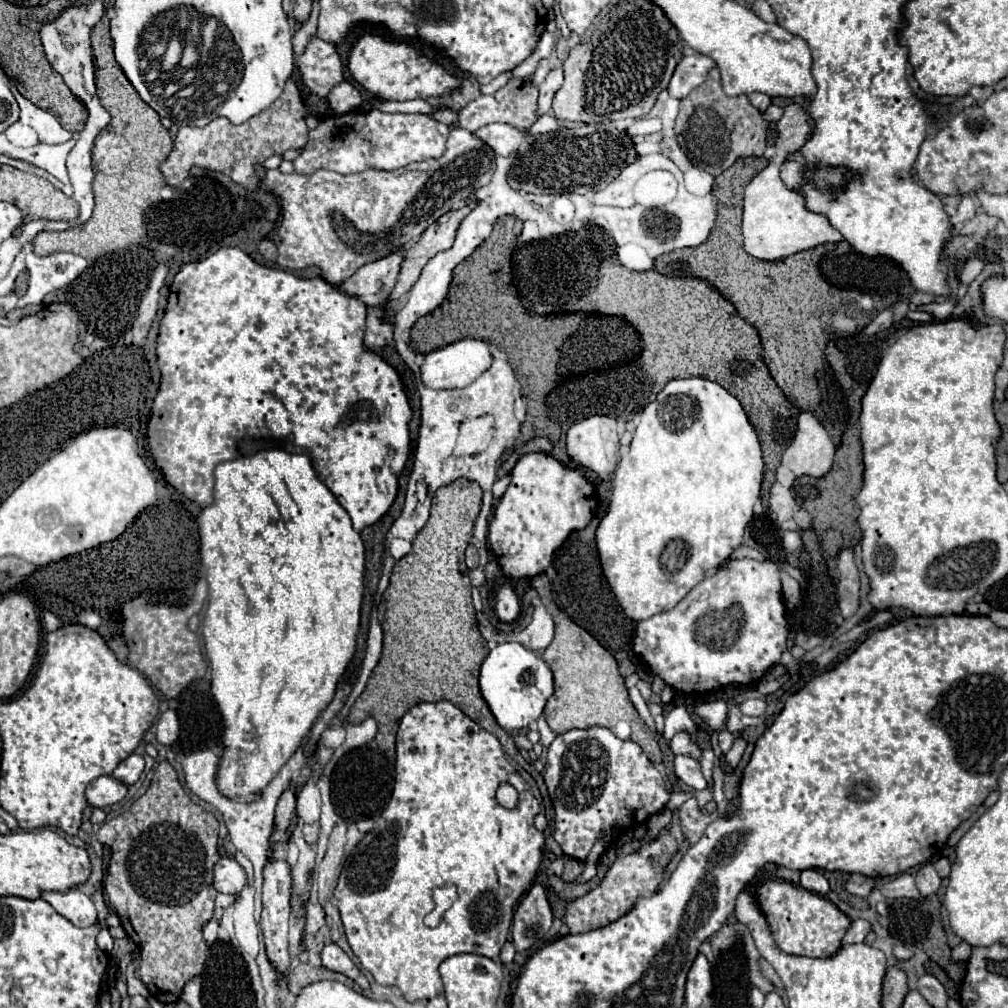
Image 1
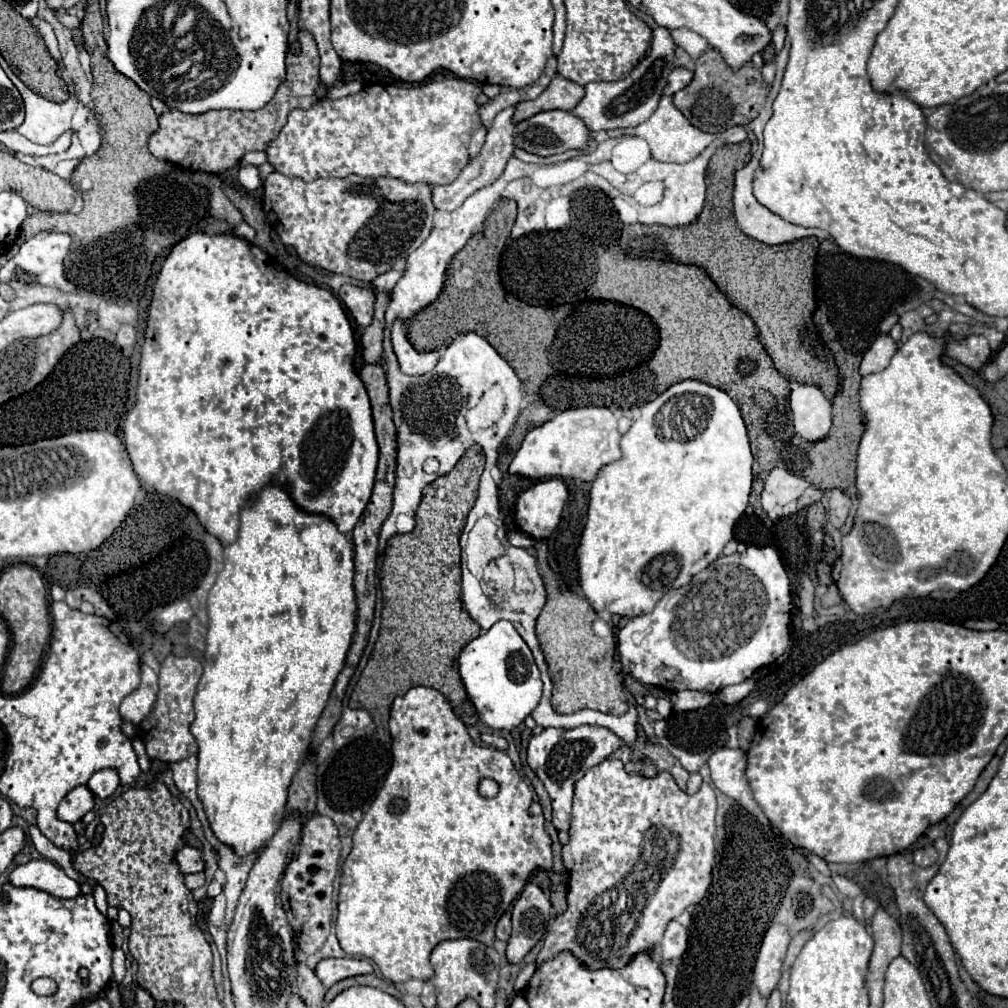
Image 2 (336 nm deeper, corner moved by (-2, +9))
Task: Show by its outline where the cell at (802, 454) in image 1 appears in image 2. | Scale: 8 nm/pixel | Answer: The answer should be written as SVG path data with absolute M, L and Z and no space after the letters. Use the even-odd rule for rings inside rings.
M791 381L790 390L789 406L795 432L809 442L825 438L831 428L831 400L813 384Z

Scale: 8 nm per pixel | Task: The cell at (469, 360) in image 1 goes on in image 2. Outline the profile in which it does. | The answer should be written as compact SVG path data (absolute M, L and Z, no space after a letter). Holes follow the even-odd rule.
M395 320L393 322L393 330L391 330L391 342L393 342L393 352L399 360L399 368L401 372L409 374L409 376L421 376L425 372L431 372L437 364L437 356L439 354L431 354L431 352L417 352L407 336L403 334L403 320Z

